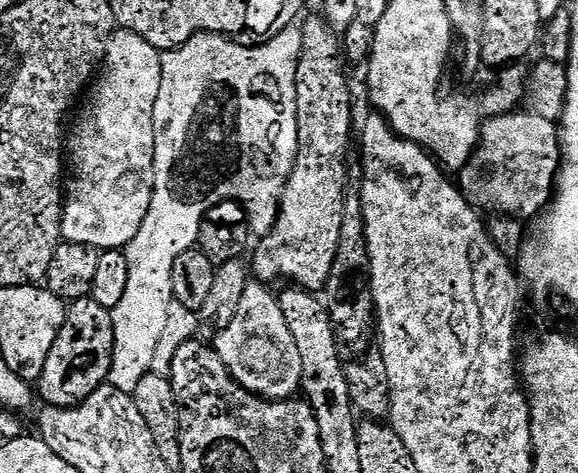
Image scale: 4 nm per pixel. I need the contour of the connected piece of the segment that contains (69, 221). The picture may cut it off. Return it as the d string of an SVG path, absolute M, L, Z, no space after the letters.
M125 31L116 33L105 42L104 60L89 90L90 98L74 126L69 126L64 141L68 176L64 181L60 237L94 251L121 250L134 237L150 204L149 192L142 190L142 168L147 168L152 141L147 126L145 129L142 124L147 124L154 112L160 53L143 37Z

